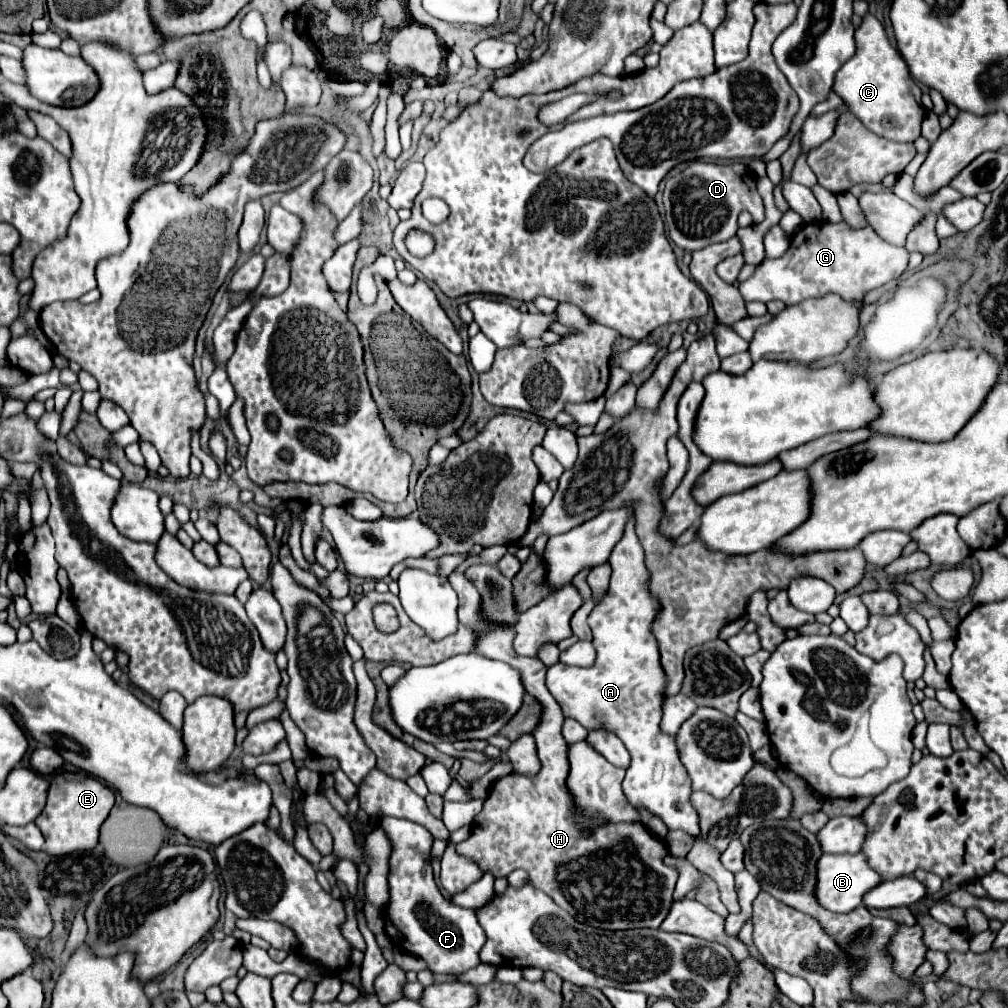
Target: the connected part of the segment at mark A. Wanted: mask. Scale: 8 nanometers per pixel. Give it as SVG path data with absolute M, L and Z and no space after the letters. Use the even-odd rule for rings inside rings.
M634 521L626 525L626 533L622 535L622 541L614 545L612 555L610 555L610 565L612 565L612 579L610 579L610 589L606 597L592 609L588 623L594 633L594 647L598 651L596 661L592 667L572 667L572 665L562 665L556 663L548 669L546 675L546 685L558 705L564 711L564 717L572 717L578 723L586 727L586 717L592 725L592 729L608 729L616 733L626 749L630 751L630 767L626 769L626 777L622 781L624 795L628 797L632 807L646 807L654 815L658 815L668 829L684 829L686 833L698 837L698 815L690 805L690 779L682 763L678 761L676 745L672 735L664 735L658 729L660 717L662 717L662 701L664 701L664 673L660 667L660 657L658 657L658 643L654 635L650 633L650 623L658 611L658 601L650 597L646 591L646 567L644 567L644 551L640 547L640 541L636 537Z

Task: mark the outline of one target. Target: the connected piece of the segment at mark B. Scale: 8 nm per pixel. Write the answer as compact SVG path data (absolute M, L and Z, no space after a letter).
M856 853L856 855L822 855L818 859L816 865L816 901L818 905L822 905L824 909L832 911L832 913L850 913L852 909L856 909L862 903L862 895L866 893L866 889L872 889L874 885L880 883L880 875L874 873L868 863L864 853Z

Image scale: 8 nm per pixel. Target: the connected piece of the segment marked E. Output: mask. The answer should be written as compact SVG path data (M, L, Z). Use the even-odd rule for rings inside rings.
M56 771L50 779L46 807L34 821L46 839L42 851L48 855L68 855L74 851L94 849L98 845L100 825L114 807L114 801L116 793L100 779L94 779L80 771Z

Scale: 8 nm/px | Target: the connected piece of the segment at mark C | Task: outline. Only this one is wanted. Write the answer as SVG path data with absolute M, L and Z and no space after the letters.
M870 13L856 29L856 53L836 73L832 91L844 101L850 113L854 113L866 129L876 135L898 141L914 143L920 137L920 123L924 119L924 107L920 101L920 87L912 81L908 65L900 53L890 45L884 27Z

